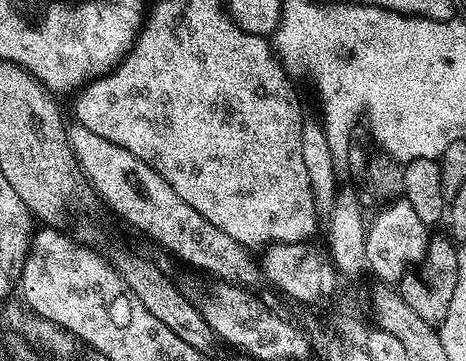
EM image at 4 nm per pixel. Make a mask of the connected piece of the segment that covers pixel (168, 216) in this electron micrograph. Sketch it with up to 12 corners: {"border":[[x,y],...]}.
{"border":[[70,124],[94,194],[187,264],[258,272],[228,229],[183,203],[159,171]]}

